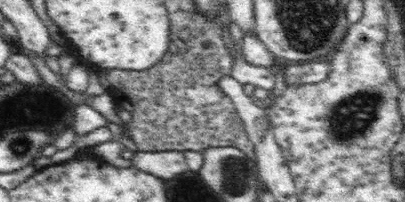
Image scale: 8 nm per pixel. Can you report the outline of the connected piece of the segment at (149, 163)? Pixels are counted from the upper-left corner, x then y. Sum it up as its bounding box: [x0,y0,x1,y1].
[129,150,189,179]

